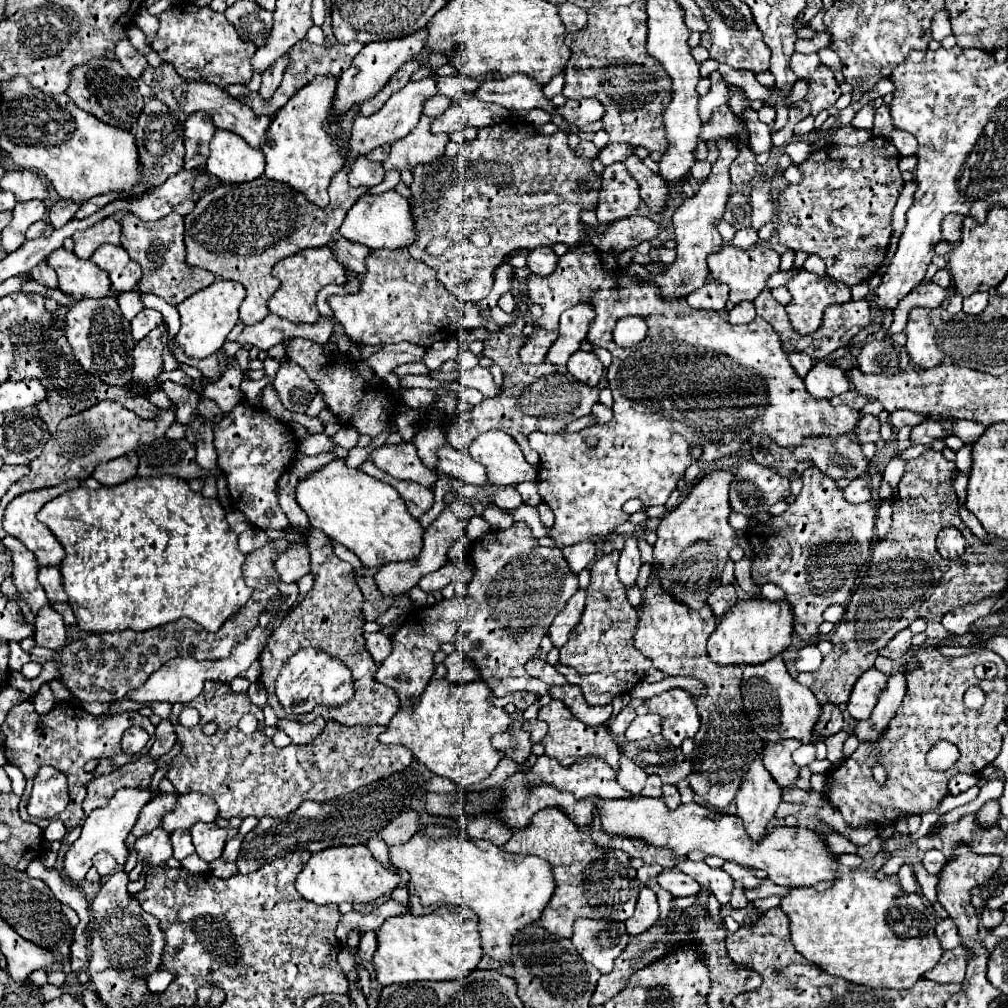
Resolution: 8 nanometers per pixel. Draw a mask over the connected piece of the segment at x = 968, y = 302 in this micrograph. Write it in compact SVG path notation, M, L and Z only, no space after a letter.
M981 291L975 293L975 295L971 295L971 297L963 299L963 311L965 311L967 315L979 315L979 313L985 311L987 299L989 299L989 295L983 295Z

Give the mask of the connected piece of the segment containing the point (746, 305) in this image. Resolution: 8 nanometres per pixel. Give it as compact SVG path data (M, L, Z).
M743 301L743 303L735 305L735 309L729 311L729 315L727 315L731 325L747 325L755 317L757 317L757 311L755 311L755 305L751 301Z

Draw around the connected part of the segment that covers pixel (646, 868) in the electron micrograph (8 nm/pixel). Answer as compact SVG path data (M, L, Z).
M643 865L643 867L637 871L637 879L639 879L641 885L643 885L643 883L649 881L649 879L657 879L659 871L661 871L659 865Z

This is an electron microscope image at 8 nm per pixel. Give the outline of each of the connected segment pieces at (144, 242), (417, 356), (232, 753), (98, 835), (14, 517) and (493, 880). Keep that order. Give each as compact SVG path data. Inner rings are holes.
M125 213L121 219L121 245L143 269L143 279L137 285L139 291L153 293L171 305L183 303L187 297L191 297L191 293L197 293L215 281L215 275L211 275L209 271L187 267L181 215L169 213L159 221L141 221L135 215Z
M395 343L395 345L383 345L381 351L377 351L375 355L371 355L369 359L365 359L365 363L369 363L373 367L373 371L383 379L383 383L390 389L399 389L399 377L393 373L395 367L403 365L403 363L411 363L411 361L423 361L425 353L431 347L423 347L423 345L413 345L413 343Z
M207 681L203 691L189 705L179 705L179 703L173 705L169 721L175 729L177 743L181 745L181 753L179 753L179 759L173 759L169 763L165 777L175 785L177 793L199 791L209 795L219 807L219 817L225 817L225 819L231 819L231 817L245 819L249 815L255 815L259 819L285 817L291 811L295 811L303 801L317 801L317 803L331 801L343 793L351 793L367 783L373 783L385 775L391 775L393 771L403 771L413 759L407 747L383 745L377 739L379 733L385 731L385 727L339 727L339 723L327 723L323 735L315 737L307 745L289 745L285 749L277 749L273 741L263 733L263 711L257 705L253 705L245 693L233 693L229 685L221 681ZM183 707L195 707L201 715L201 721L193 729L187 729L177 723L177 715ZM245 713L253 713L259 721L257 731L251 735L241 733L237 727L239 719ZM211 721L217 725L217 731L215 735L209 737L203 733L203 725Z
M125 787L121 791L117 791L111 801L99 809L95 809L83 823L83 833L81 837L69 847L67 855L65 855L65 873L73 883L81 883L81 879L85 879L85 873L91 869L93 865L93 857L99 851L111 853L119 865L125 865L127 859L127 847L125 847L125 837L131 831L131 827L135 825L139 811L143 809L143 805L147 805L151 799L155 799L159 795L159 791L151 791L149 787L145 789L133 789L133 787Z
M73 479L71 483L63 483L63 485L53 487L53 489L47 487L47 489L43 489L43 491L29 491L27 495L15 497L15 499L7 505L7 509L5 509L5 517L3 517L3 527L5 527L5 531L7 531L9 535L17 537L17 539L35 555L39 567L59 567L61 561L63 561L63 557L65 557L65 551L63 551L63 547L61 547L61 543L55 539L55 535L51 535L51 533L47 531L47 527L43 527L43 523L37 521L37 513L39 513L39 509L41 509L47 501L51 501L51 499L59 497L61 493L65 493L65 491L69 491L69 489L75 489L75 487L79 487L79 485L81 485L81 483Z
M423 833L405 845L389 849L391 863L411 875L409 911L427 915L445 903L471 907L479 917L483 951L495 963L511 963L513 937L531 923L537 923L555 893L553 869L545 859L533 855L511 855L491 841L459 840L455 837L429 839Z

